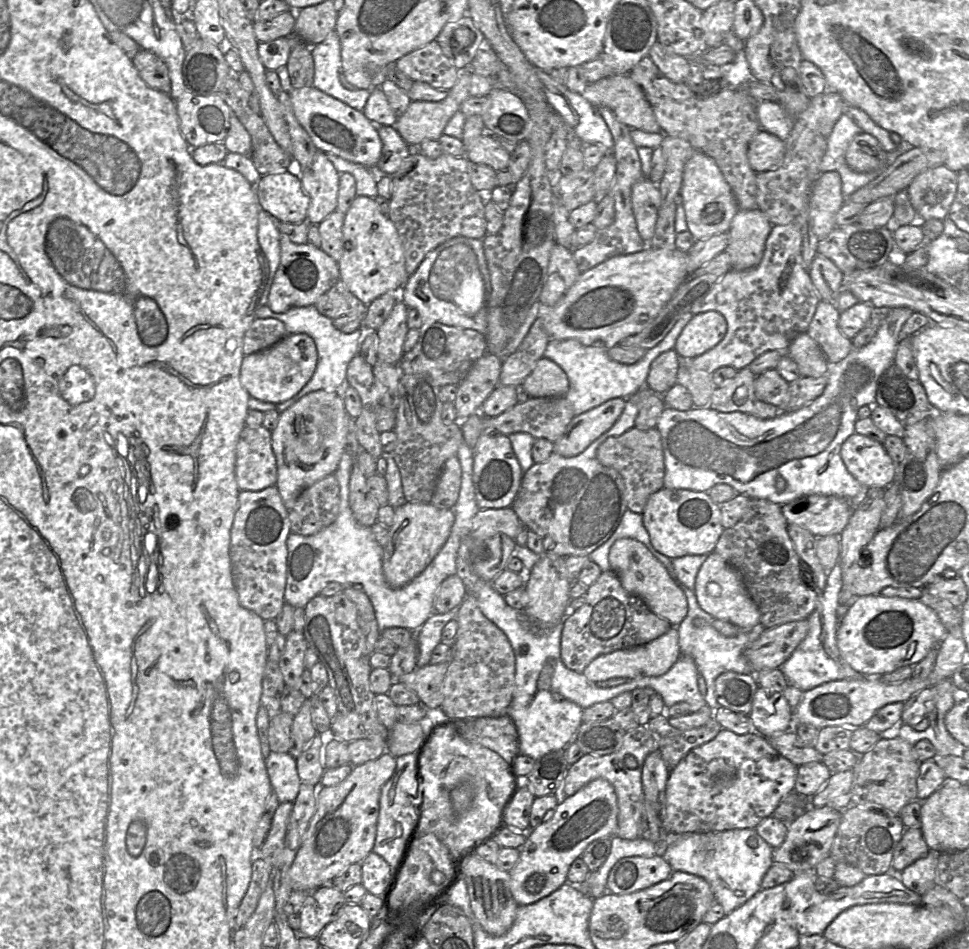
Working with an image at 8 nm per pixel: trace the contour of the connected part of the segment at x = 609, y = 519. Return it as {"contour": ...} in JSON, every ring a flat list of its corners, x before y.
{"contour":[[643,387,626,399,623,412,616,423,582,453,574,457,563,457,554,451,543,463,534,463,524,472,517,496,511,506,520,522,527,529,535,532,543,542,542,555,589,556,604,544,615,532,620,520,627,510,625,503,625,486,621,476,614,470,603,466,597,459,598,447,609,437,620,436,635,427,635,419,640,409,640,401,655,393]]}

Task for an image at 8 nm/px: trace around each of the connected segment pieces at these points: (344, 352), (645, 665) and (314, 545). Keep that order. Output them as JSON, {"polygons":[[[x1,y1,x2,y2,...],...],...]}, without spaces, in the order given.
{"polygons":[[[267,305,259,306,256,310,256,318,276,318,285,324,288,334,305,333,313,338,318,353,316,369,306,385,290,399,276,404,276,411,282,413,302,397,317,390,341,391,346,384,346,374,349,362,359,353,359,344,363,338,364,330,369,327,362,327,353,333,344,333,338,330,331,318,322,315,315,305,305,307,292,307,284,313,273,312]],[[672,627,664,635,639,647,618,650,594,659,583,671,591,682,599,683,611,678,632,680,640,677,658,677,667,673,681,657,677,627]],[[463,441,458,448,457,457,461,465,462,479,459,497,453,507,455,521,451,528,450,535,441,550,424,571,422,571,404,587,393,588,386,582,383,574,382,558,384,547,379,545,379,543,376,541,370,528,361,526,357,523,350,508,349,484,354,459,349,454,344,452,340,459,339,465,333,474,336,477,340,487,340,507,337,519,331,525,316,534,303,536,290,533,287,538,287,570,284,591,285,602,294,608,305,608,307,603,312,598,319,595,327,584,331,582,337,582,344,588,362,589,372,603,380,632,392,627,402,627,413,631,413,639,416,640,419,651,417,667,423,667,430,664,430,659,434,648,442,641,441,635,443,628,450,620,456,619,458,614,458,607,447,613,434,613,434,602,436,595,442,582,449,576,457,573,457,555,460,542,463,537,471,534,472,519,480,510,476,502,476,493,473,483,474,450]]]}

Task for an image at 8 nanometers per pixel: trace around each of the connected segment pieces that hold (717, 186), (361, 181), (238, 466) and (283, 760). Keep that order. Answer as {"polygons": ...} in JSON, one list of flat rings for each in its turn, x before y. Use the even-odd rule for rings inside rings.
{"polygons":[[[695,151,684,167,680,200,684,206,688,231,695,240,727,233,739,210,733,192,716,162,701,151]],[[326,153,326,155,339,173,347,172,354,176,356,180,356,194,358,196,368,196,372,198,378,196,378,177,388,175,379,175,371,168,350,162,332,153]],[[264,426,243,428,236,447,235,473,240,490,260,491,276,485,271,432]],[[270,751,266,758,266,768,272,790,276,793,279,802,293,802,301,784,296,759,288,752]]]}

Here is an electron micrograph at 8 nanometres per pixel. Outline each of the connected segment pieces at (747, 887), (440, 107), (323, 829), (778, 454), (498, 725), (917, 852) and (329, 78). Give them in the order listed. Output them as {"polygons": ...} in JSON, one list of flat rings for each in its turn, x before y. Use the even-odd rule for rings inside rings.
{"polygons":[[[755,828,683,833,671,842,663,854,673,871,694,874,705,879,725,915,732,912,761,889,762,879,773,864,773,851]],[[470,67,461,70,454,87,445,99,437,102,412,101,405,113,393,126,401,137,413,148,425,140,438,140,444,129,460,110,461,104,470,96,469,87,473,75]],[[385,751,374,760,353,766,351,773,339,784,318,786,315,813,289,869,294,890,314,891,331,884,346,867,361,863,372,851,381,788,394,774,395,768,396,757]],[[906,307,890,309,872,340,860,349,852,349,843,360,830,365,823,393,797,411,780,413,771,419,760,419,743,412,724,413,710,407,692,407,687,411,665,407,656,425,664,452,664,488,708,492,717,484,728,484,738,494,779,505,810,494,832,495,857,501,865,487,847,470,840,455,841,446,855,433,859,408,877,405,875,398,878,379,887,368,895,364,895,354,900,342,899,332,913,312]],[[509,715,455,720,463,738,498,753,511,765,519,753,518,732]],[[906,828,896,846,892,858,892,868,901,872,916,860,926,856,929,847,919,828]],[[331,31,323,42,312,47,311,54,314,60,313,87,363,112,371,90,348,90,342,86,339,78,341,44,336,31]]]}

